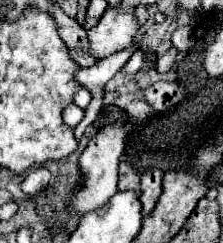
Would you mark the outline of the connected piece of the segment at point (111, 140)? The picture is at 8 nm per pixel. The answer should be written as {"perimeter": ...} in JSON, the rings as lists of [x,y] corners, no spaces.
{"perimeter":[[[117,121],[113,125],[107,125],[107,127],[99,129],[97,135],[85,147],[85,151],[81,155],[81,161],[79,161],[85,181],[83,181],[81,189],[73,191],[73,197],[71,197],[73,209],[79,215],[101,207],[103,203],[107,203],[117,193],[117,165],[119,165],[119,159],[121,159],[121,155],[125,151],[127,135],[129,135],[129,131],[125,131],[125,123]]]}

